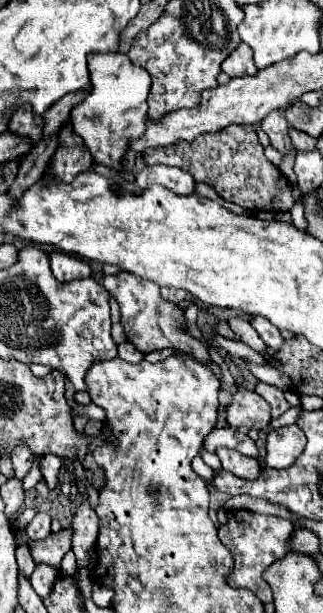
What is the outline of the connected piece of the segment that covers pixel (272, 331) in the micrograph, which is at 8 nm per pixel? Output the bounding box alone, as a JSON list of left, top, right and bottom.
[250,317,284,349]

